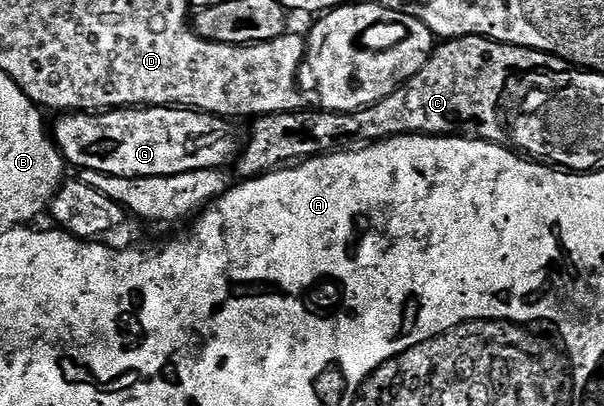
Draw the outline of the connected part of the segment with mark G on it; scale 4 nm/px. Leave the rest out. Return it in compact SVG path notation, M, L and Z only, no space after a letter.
M115 107L111 111L96 113L65 113L60 116L57 128L52 128L62 159L70 168L82 167L97 175L110 175L113 179L142 179L143 177L167 177L188 171L216 171L224 168L239 155L237 135L228 118L209 115L206 111L194 111L188 107Z

